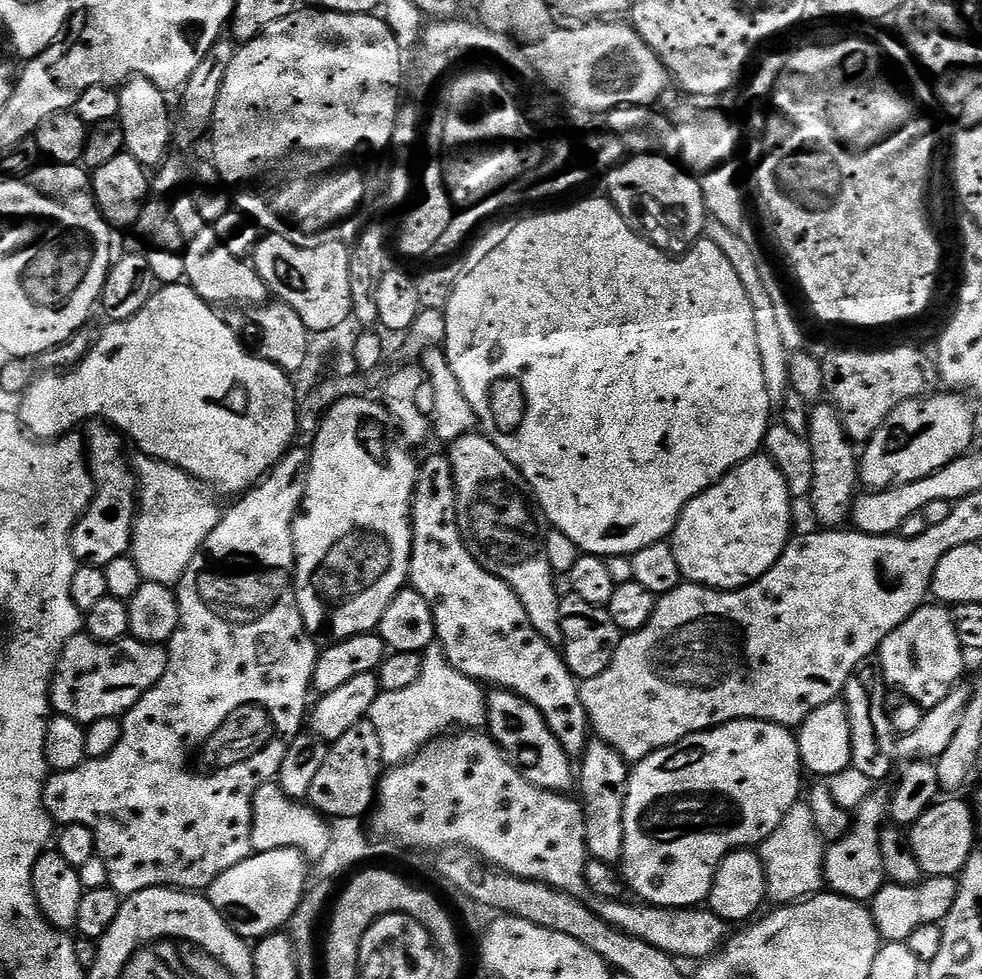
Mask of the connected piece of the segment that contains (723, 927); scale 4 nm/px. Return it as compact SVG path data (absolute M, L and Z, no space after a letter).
M589 895L586 903L607 924L619 928L627 936L637 936L642 942L667 952L673 958L703 962L713 952L720 951L729 935L729 925L722 917L716 916L707 907L694 908L654 908L636 904L620 904L619 899L603 900L601 896Z

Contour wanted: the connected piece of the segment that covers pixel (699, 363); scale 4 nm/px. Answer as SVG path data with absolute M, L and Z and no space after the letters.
M607 198L584 200L581 204L574 205L573 208L562 209L561 212L544 212L541 216L528 216L525 220L516 220L512 225L504 224L501 228L486 233L480 248L484 253L473 262L472 268L470 264L470 267L458 278L458 286L454 286L454 295L444 307L446 338L442 347L448 356L450 370L454 370L454 378L458 378L458 386L462 386L462 394L466 394L466 402L474 406L474 414L483 435L492 440L494 446L498 446L498 450L502 450L502 454L506 454L506 458L510 458L510 462L514 462L514 466L524 475L526 482L532 487L532 493L536 495L538 502L544 508L547 523L555 531L566 534L570 542L579 546L581 553L605 558L609 556L630 558L635 552L642 550L642 546L650 546L659 540L668 540L676 528L682 510L695 496L717 484L731 468L738 467L744 460L750 459L761 451L764 436L769 430L772 420L770 418L774 412L774 406L766 394L766 378L762 378L762 354L758 354L758 338L754 335L754 310L750 306L750 298L746 298L746 290L742 290L742 281L738 279L738 274L734 274L734 266L730 266L730 258L726 258L726 254L722 254L722 250L718 250L718 246L714 246L714 242L706 238L699 240L683 256L673 258L669 253L655 248L649 240L635 232L624 221L622 214L618 214L611 200Z

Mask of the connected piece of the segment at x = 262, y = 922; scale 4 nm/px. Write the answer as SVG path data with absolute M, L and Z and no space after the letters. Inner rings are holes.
M296 848L256 852L213 882L206 889L206 899L238 935L249 942L259 942L265 936L279 933L283 924L291 925L294 910L298 910L310 887L308 867L308 857Z

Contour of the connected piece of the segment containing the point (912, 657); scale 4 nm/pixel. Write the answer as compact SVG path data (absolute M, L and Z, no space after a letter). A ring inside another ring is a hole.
M936 602L925 603L924 607L910 614L910 618L906 618L902 626L893 630L880 643L878 649L878 659L880 668L884 672L885 684L895 691L897 688L898 691L905 692L914 703L921 704L921 709L924 710L938 706L938 702L942 702L942 698L950 694L955 684L961 683L963 676L960 675L964 672L964 655L966 655L966 649L958 638L958 630L954 628L951 611Z

